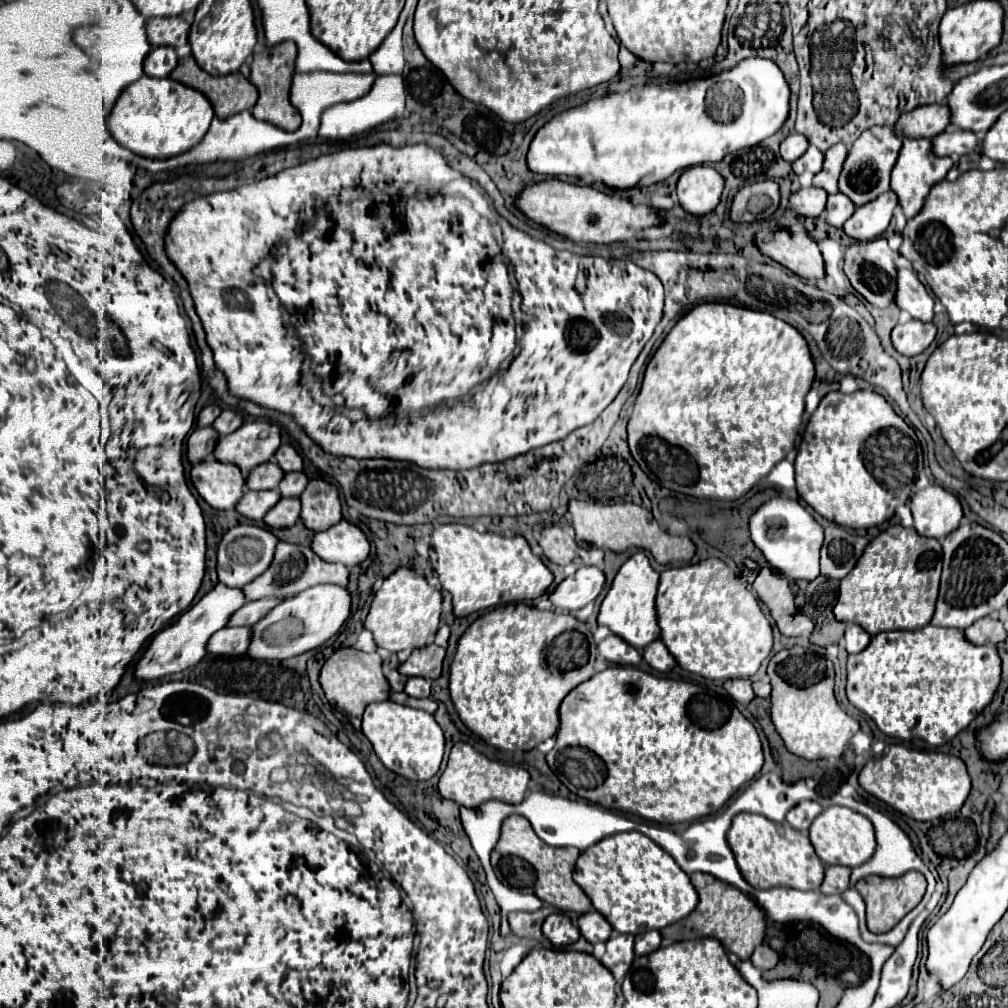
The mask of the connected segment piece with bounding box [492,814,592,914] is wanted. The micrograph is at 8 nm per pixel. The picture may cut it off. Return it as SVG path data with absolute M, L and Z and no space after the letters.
M514 814L502 822L502 836L494 848L492 866L498 880L506 884L508 888L534 894L542 902L556 906L562 912L584 914L584 912L590 912L592 902L584 894L584 890L580 890L580 886L572 880L572 870L578 856L580 856L578 848L552 848L544 844L532 830L530 822Z

